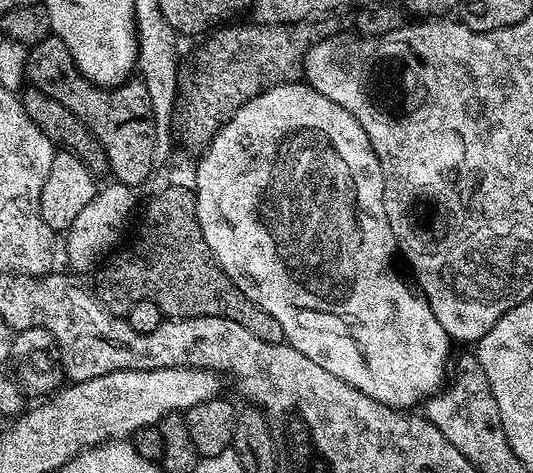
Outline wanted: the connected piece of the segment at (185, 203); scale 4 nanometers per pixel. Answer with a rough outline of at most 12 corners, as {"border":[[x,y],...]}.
{"border":[[193,191],[147,202],[138,240],[96,282],[146,292],[172,320],[255,305],[198,229]]}

